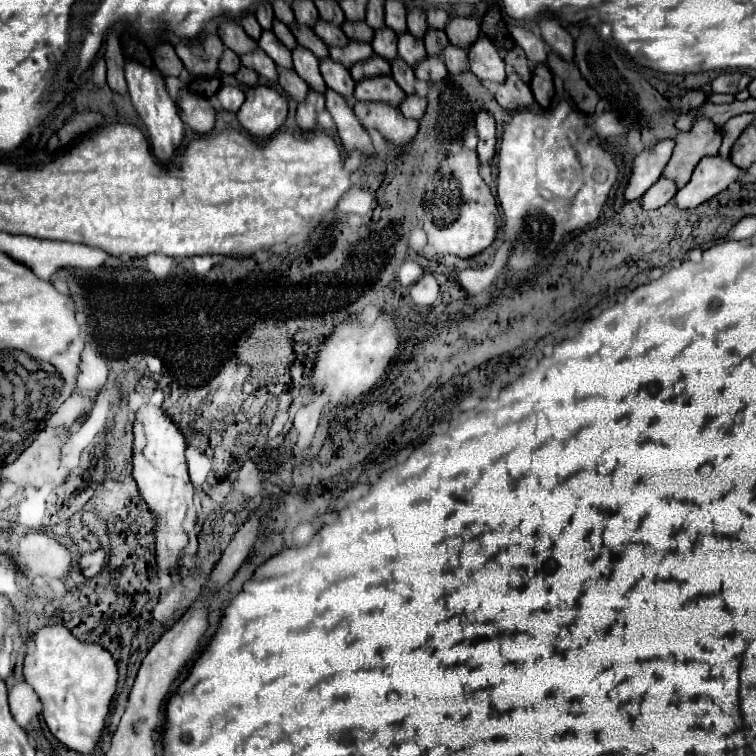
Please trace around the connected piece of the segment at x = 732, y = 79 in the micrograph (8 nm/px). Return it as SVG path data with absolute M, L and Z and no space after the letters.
M728 70L728 72L722 72L718 78L712 80L712 92L736 94L736 92L744 90L748 82L750 82L750 78L744 76L744 72L740 72L740 70Z

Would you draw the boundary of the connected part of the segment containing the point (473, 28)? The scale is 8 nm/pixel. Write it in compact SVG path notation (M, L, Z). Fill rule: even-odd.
M456 16L456 18L450 18L450 22L446 24L446 34L448 34L452 44L466 50L478 38L480 26L478 26L478 22L474 18Z

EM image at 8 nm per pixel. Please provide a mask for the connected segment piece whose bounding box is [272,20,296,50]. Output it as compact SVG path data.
M274 20L274 26L272 26L272 30L274 30L274 34L276 34L276 38L286 46L286 48L294 48L296 46L296 38L292 36L292 32L288 30L288 26L284 24L284 22L280 22L280 20Z

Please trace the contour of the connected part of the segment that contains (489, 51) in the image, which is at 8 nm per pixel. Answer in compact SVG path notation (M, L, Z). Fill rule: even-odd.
M480 36L480 38L468 48L468 58L470 58L470 70L472 70L480 80L502 82L502 80L506 78L504 60L500 58L496 46L490 42L488 36Z

